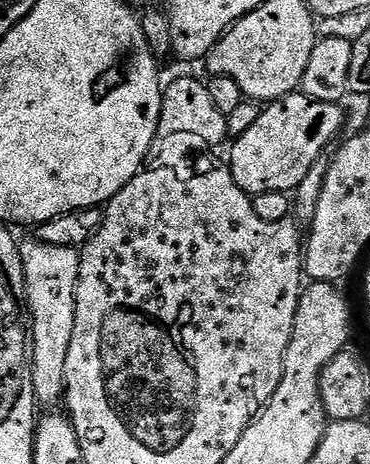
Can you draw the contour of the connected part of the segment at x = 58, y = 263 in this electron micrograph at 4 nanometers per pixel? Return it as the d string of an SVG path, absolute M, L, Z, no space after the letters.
M39 241L19 244L20 256L24 262L24 288L28 291L28 310L32 332L32 384L36 390L37 404L61 402L66 373L66 353L70 353L70 337L74 337L76 316L76 282L80 272L80 251L75 247L59 247Z

